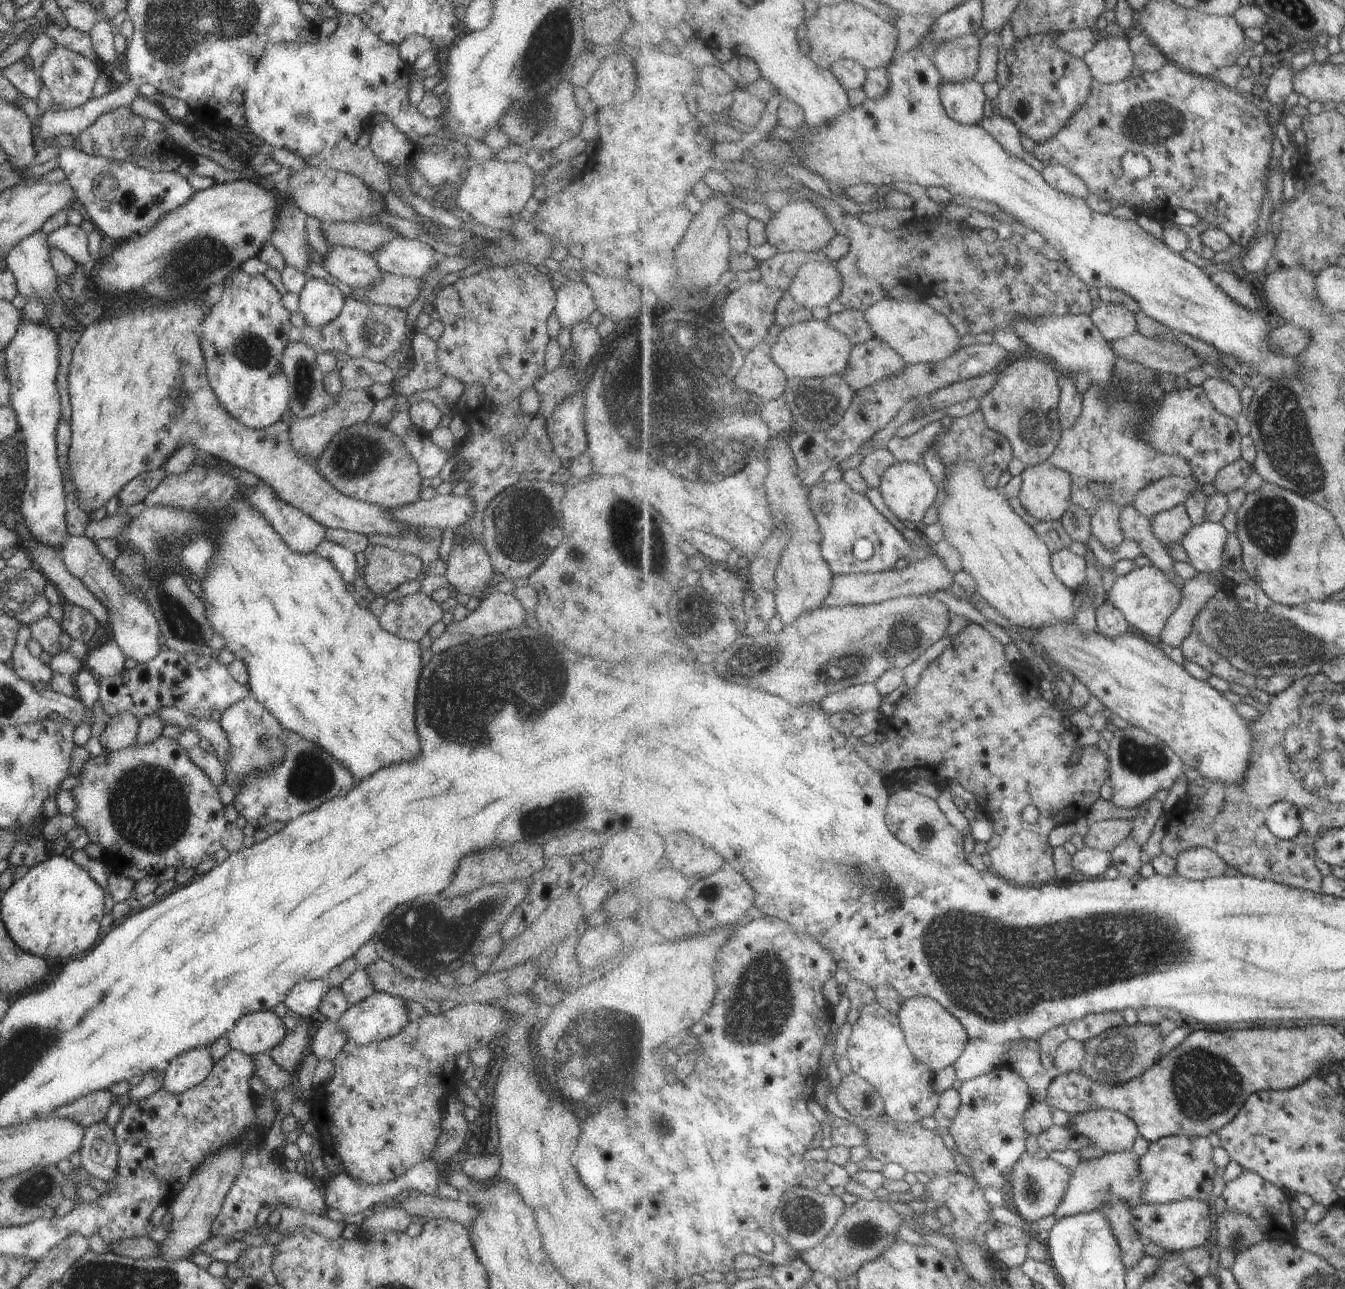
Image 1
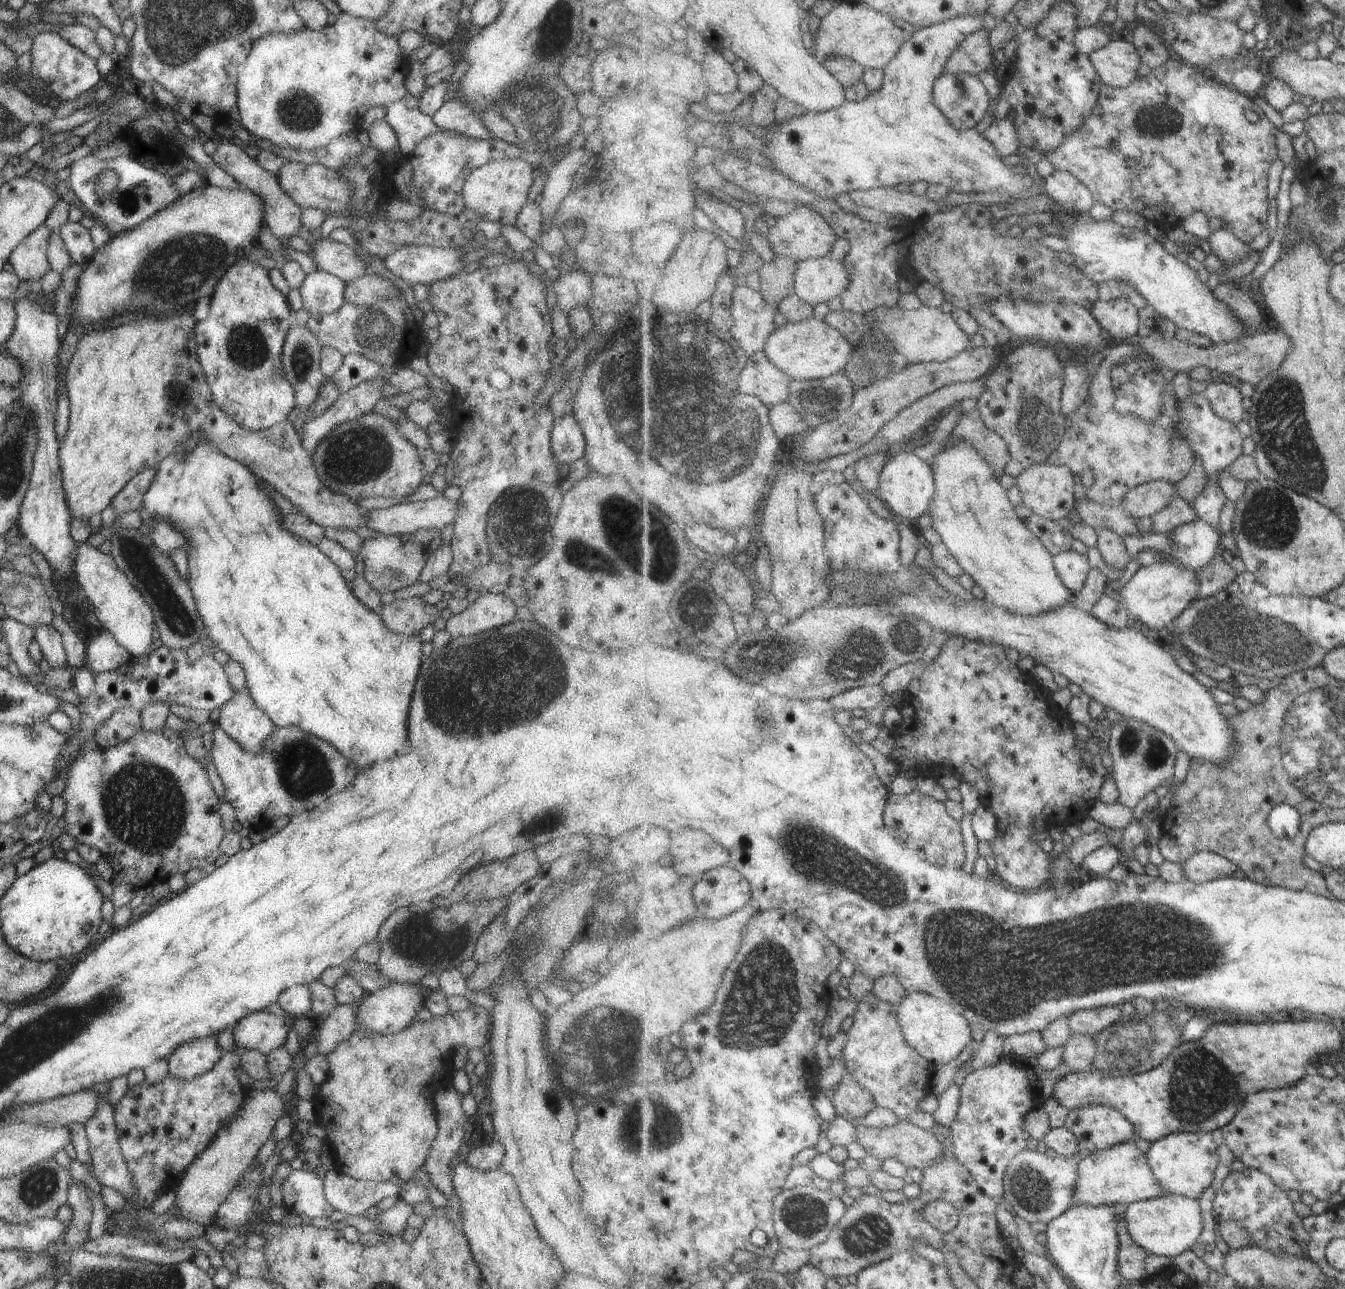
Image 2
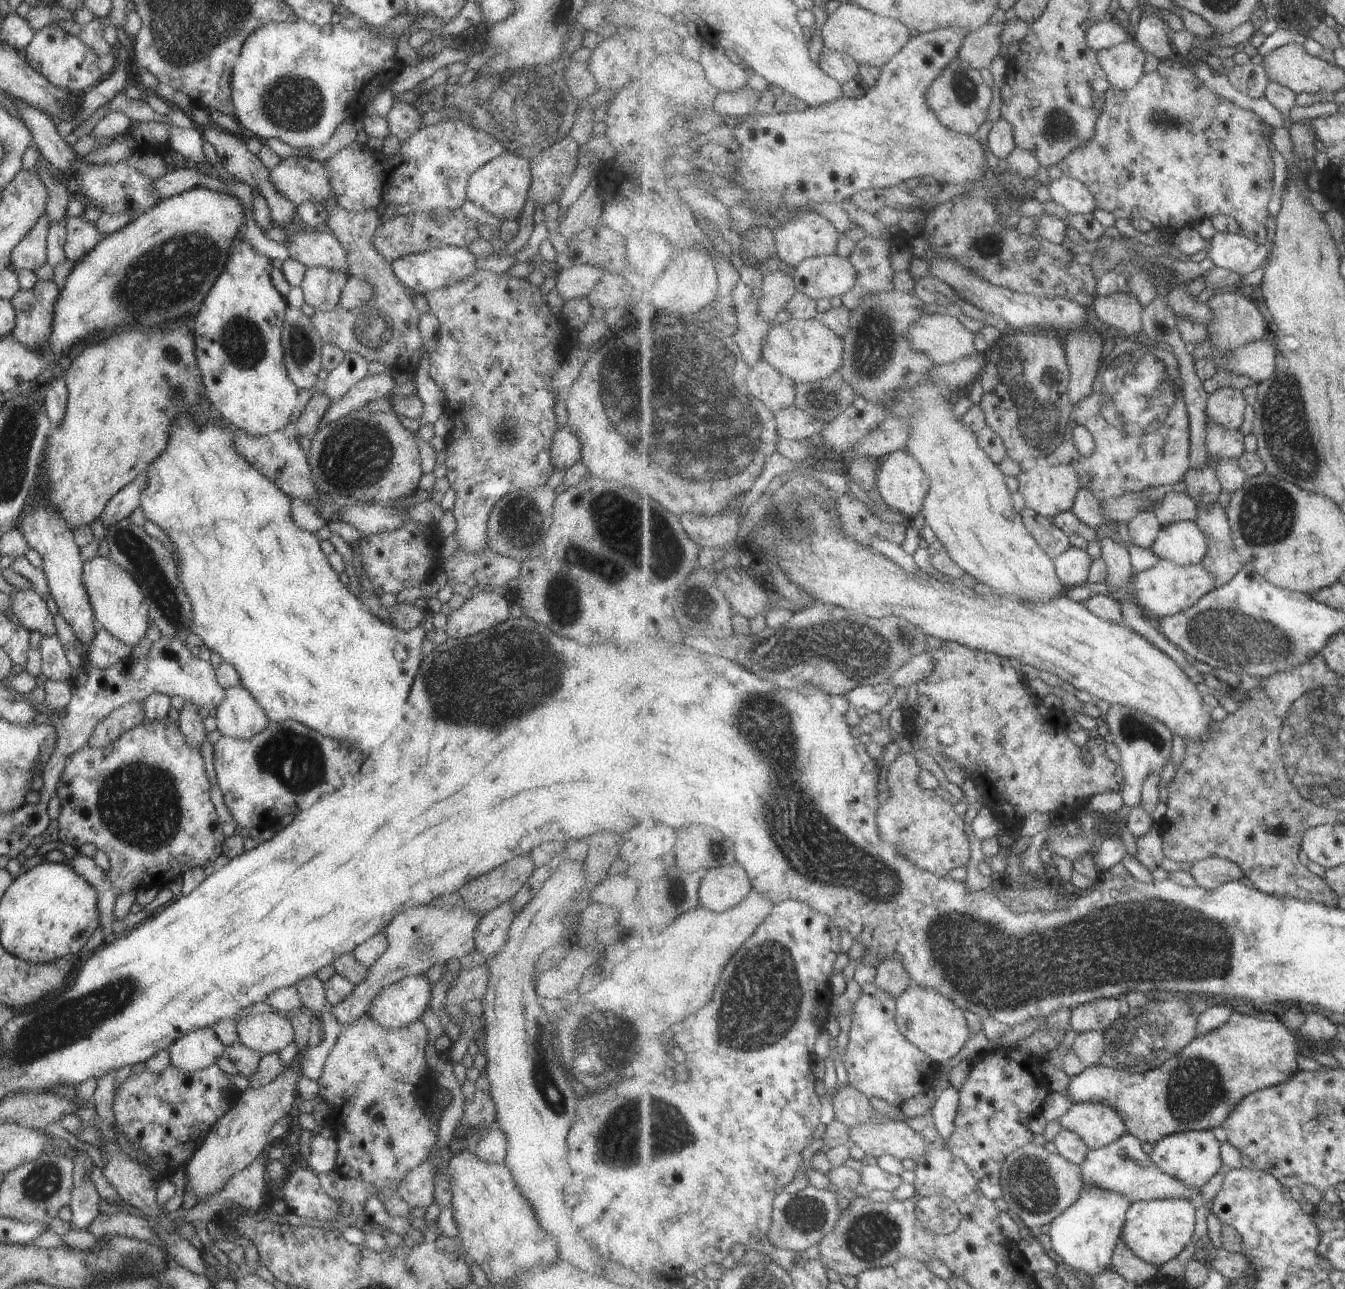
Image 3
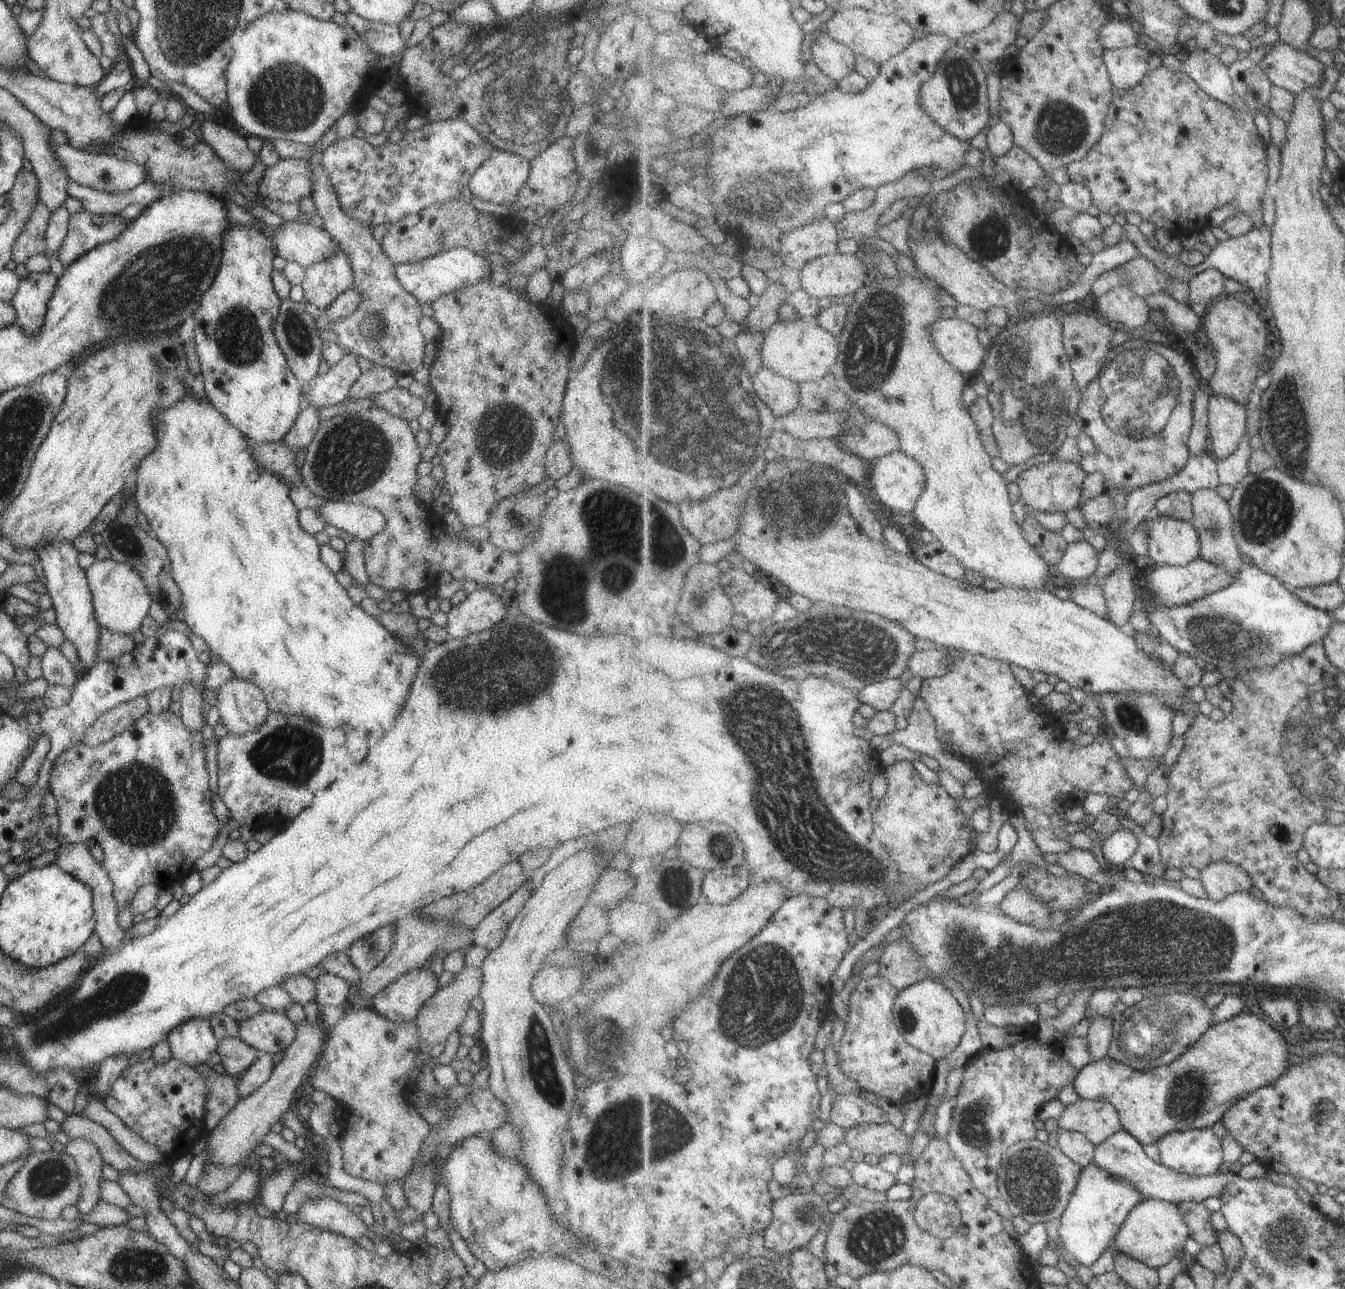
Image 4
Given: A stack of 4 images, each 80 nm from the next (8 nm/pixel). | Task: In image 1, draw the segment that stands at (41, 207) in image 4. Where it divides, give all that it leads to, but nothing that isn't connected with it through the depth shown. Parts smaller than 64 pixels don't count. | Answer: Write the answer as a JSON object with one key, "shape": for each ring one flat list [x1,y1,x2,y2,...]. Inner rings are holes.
{"shape":[[38,229,17,242,5,258,7,268,15,274,18,292,27,300,34,296,56,298,60,281,57,284,49,249,47,233]]}

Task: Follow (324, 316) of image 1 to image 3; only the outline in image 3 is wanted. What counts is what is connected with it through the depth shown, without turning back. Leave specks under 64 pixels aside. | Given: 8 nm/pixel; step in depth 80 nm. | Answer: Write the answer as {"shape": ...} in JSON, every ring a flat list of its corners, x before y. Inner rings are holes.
{"shape":[[308,267,301,290,305,304,316,312,332,312,338,309,338,302,349,276,324,267]]}

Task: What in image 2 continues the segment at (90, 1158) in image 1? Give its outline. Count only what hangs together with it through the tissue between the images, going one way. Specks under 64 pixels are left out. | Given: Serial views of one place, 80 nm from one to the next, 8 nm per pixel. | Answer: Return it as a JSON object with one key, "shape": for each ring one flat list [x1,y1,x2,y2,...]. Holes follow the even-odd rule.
{"shape":[[100,1094,102,1102,98,1104,98,1110,96,1110,97,1116,94,1119,88,1120,85,1126,86,1136,88,1144,90,1146,90,1158,92,1160,93,1174,98,1180,98,1183,114,1189,120,1195,125,1198,132,1198,136,1194,134,1190,134,1182,132,1182,132,1174,126,1166,124,1156,120,1150,117,1128,114,1124,115,1121,115,1109,112,1108,106,1094]]}

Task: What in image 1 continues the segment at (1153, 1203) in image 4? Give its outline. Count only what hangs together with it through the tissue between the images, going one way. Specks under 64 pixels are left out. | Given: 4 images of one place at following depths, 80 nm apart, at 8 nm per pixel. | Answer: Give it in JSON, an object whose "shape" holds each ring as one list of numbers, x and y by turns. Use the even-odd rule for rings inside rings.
{"shape":[[1184,1199,1168,1204,1153,1205,1138,1202,1133,1205,1133,1222,1146,1244,1152,1241,1160,1244,1166,1251,1183,1253,1190,1248,1202,1246,1216,1237,1216,1221,1210,1212,1210,1206,1208,1206,1210,1204,1206,1201]]}

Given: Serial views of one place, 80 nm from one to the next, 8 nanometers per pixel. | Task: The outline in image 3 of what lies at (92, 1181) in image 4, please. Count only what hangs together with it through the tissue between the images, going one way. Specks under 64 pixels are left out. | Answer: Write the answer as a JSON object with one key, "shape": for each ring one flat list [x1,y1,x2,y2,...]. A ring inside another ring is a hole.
{"shape":[[80,1150,74,1151,74,1165,75,1169,73,1172,73,1190,71,1193,71,1201,68,1204,72,1209,72,1221,70,1222,70,1228,76,1230,76,1232,87,1231,94,1219,100,1215,99,1203,101,1198,98,1192,90,1180,90,1170,92,1170,93,1161,87,1153]]}

